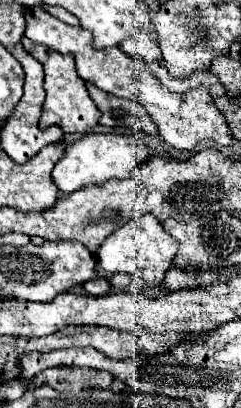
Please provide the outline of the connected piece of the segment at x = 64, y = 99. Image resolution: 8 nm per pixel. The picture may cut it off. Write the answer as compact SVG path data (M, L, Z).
M23 38L23 46L45 68L47 98L45 98L45 106L43 106L43 114L41 114L41 128L59 126L63 130L63 134L87 134L93 126L97 126L99 110L97 110L95 102L89 98L85 82L79 78L79 74L75 70L75 58L71 54L59 54L55 50L49 50L47 46L35 44L29 38Z

